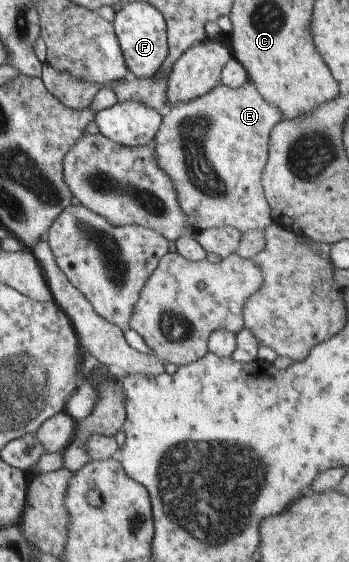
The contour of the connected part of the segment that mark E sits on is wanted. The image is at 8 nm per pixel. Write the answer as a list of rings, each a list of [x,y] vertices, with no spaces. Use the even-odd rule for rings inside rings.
[[[249,80],[235,90],[219,84],[195,100],[175,104],[162,117],[163,124],[154,138],[157,166],[171,178],[177,202],[195,231],[231,227],[242,235],[249,230],[264,230],[273,222],[272,207],[263,194],[261,174],[267,164],[271,130],[282,118],[281,110],[269,104]]]

